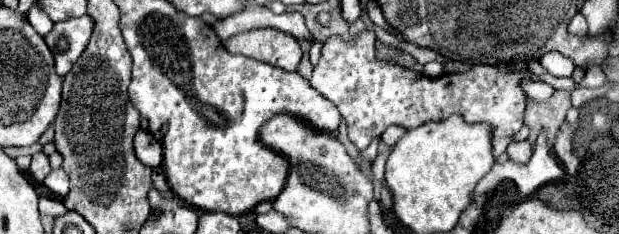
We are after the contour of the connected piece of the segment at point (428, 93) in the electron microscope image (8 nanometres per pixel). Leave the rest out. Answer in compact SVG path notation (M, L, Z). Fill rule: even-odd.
M362 32L354 42L344 42L340 38L330 38L322 46L322 56L318 66L314 68L310 76L310 84L314 90L318 90L324 98L336 104L340 114L344 116L348 124L348 136L358 146L358 150L364 150L374 136L380 136L388 126L402 126L402 128L416 128L426 122L442 122L452 114L460 114L466 122L486 122L494 128L492 132L492 152L494 160L506 152L508 142L512 142L512 136L522 128L524 124L524 108L526 108L526 94L520 88L522 80L528 80L530 74L524 72L502 72L494 66L474 66L468 72L460 74L444 74L440 78L432 78L426 82L424 74L418 74L414 70L406 70L402 66L396 66L392 62L382 62L374 56L374 34Z

